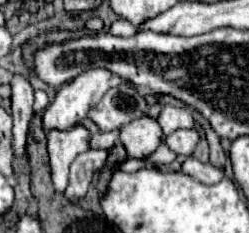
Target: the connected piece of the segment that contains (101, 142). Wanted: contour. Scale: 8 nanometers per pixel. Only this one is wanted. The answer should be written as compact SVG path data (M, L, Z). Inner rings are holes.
M85 119L81 125L87 127L89 133L91 133L89 147L93 147L93 149L109 149L109 147L113 147L113 145L119 141L119 131L101 131L101 129L99 129L93 121L89 121L89 119Z

